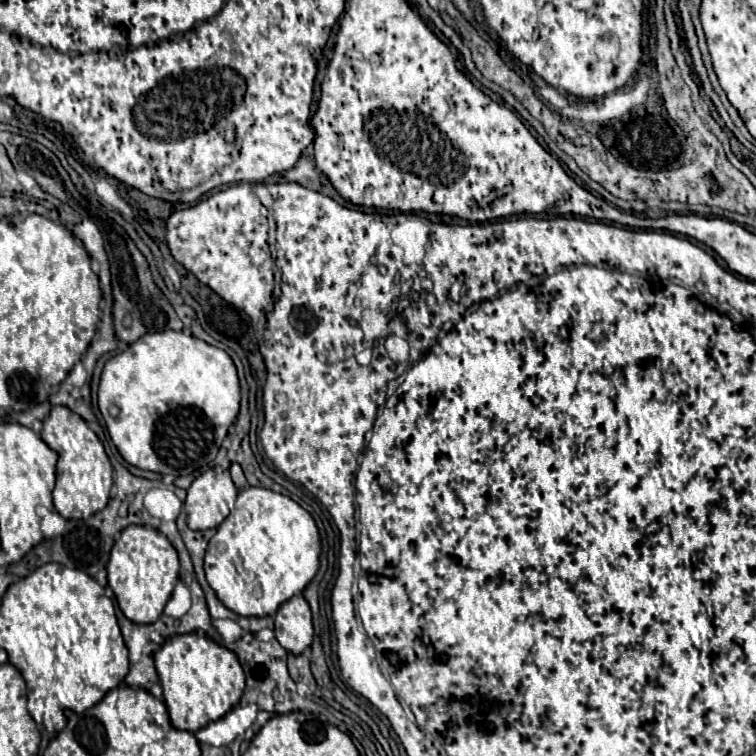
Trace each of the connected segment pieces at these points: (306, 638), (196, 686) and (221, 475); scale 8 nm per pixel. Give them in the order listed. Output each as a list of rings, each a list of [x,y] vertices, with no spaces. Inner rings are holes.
[[[302,595],[292,597],[292,601],[286,601],[274,615],[274,621],[276,621],[276,639],[286,651],[302,655],[312,645],[314,637],[312,615]]]
[[[194,633],[174,635],[156,653],[154,663],[164,689],[164,703],[176,729],[196,733],[210,721],[224,717],[242,697],[244,671],[238,657],[208,637]]]
[[[216,465],[202,473],[188,489],[184,501],[186,521],[192,531],[216,529],[230,513],[230,503],[236,502],[238,489],[229,470]]]

